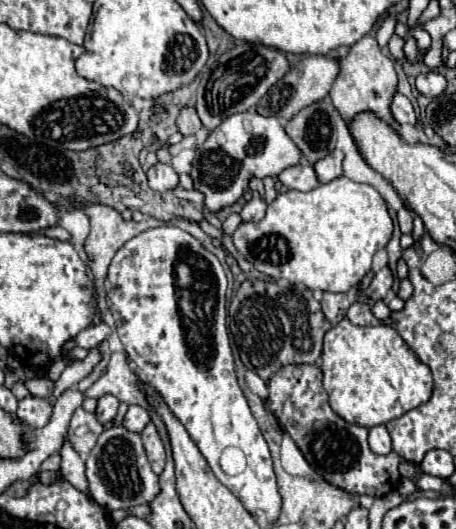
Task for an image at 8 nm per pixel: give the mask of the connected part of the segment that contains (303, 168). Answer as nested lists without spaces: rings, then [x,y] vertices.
[[[298,163],[294,167],[288,167],[278,173],[278,181],[286,185],[288,189],[298,189],[298,191],[310,191],[318,187],[318,177],[314,175],[312,165],[308,163]]]

